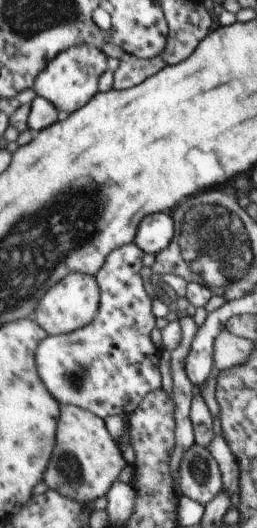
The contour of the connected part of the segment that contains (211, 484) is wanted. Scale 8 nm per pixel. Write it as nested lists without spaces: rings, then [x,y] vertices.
[[[192,445],[182,455],[178,473],[183,496],[202,503],[205,507],[209,506],[216,493],[220,493],[223,489],[218,463],[209,449],[204,449],[200,445]]]

